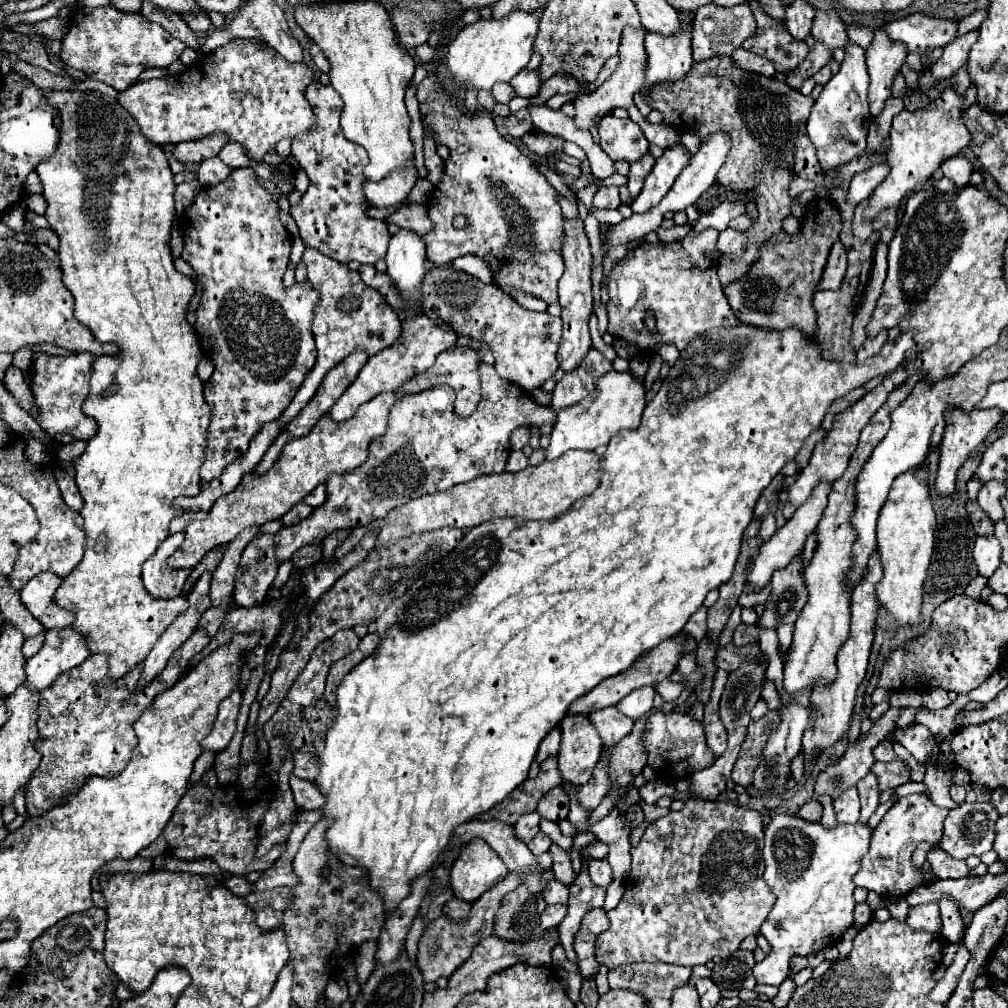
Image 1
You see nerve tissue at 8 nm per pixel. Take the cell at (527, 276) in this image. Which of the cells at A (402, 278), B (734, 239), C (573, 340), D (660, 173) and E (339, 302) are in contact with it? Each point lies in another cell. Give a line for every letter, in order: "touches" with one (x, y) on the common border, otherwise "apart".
A: touches (425, 248)
B: apart
C: touches (562, 260)
D: apart
E: apart

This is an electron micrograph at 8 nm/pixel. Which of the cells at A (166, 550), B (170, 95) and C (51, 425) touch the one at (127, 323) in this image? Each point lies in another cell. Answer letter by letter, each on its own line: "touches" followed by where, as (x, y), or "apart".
A: touches (142, 579)
B: touches (137, 123)
C: touches (86, 399)

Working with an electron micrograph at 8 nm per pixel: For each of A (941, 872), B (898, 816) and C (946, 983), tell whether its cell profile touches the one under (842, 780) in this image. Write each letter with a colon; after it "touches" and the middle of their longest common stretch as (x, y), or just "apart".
A: apart
B: apart
C: apart

